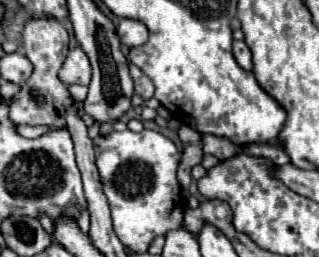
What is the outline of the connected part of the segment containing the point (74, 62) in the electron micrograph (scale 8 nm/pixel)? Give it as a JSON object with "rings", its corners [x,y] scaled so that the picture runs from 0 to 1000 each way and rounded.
{"rings":[[[238,183],[213,206],[201,253],[194,253],[194,276],[188,276],[188,307],[207,323],[207,331],[226,331],[226,323],[251,323],[251,331],[276,331],[282,323],[282,237],[270,230],[270,206]]]}

